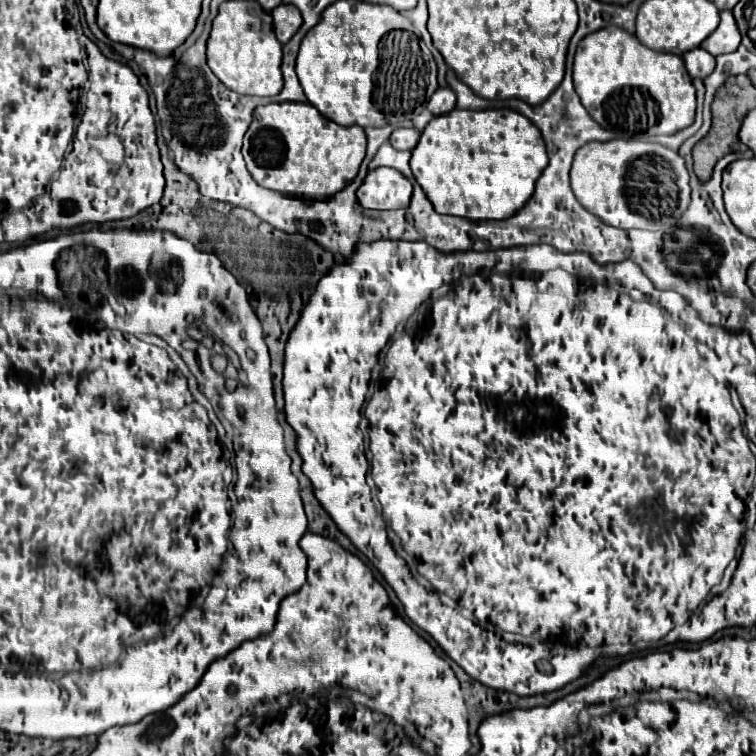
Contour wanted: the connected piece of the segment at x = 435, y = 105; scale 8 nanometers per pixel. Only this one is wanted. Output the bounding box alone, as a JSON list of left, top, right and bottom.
[429,87,455,115]

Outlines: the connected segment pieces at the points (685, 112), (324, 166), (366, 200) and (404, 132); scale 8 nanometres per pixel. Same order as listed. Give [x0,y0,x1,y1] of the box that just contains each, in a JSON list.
[[573,27,695,139],[243,103,367,199],[357,167,411,209],[389,129,421,149]]

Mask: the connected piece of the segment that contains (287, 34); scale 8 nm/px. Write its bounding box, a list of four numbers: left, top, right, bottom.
[271,3,303,43]

